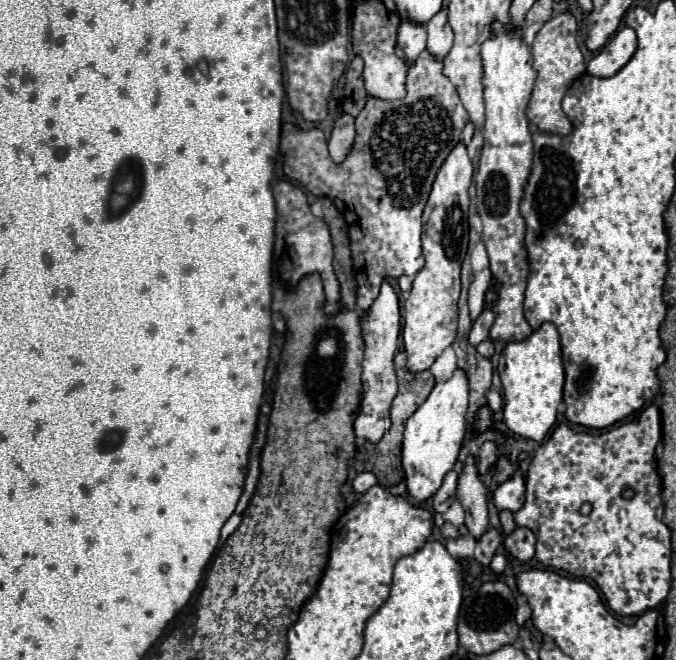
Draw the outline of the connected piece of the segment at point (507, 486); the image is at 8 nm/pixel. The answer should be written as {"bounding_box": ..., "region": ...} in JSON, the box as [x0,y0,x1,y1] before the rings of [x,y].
{"bounding_box":[494,472,524,514],"region":[[[516,472],[508,482],[496,488],[494,506],[498,512],[510,510],[512,514],[524,506],[524,478],[520,472]]]}

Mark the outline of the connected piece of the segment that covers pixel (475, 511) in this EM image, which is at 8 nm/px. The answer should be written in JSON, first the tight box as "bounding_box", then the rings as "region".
{"bounding_box":[458,456,488,540],"region":[[[468,456],[464,470],[458,478],[458,500],[466,512],[466,528],[478,540],[488,528],[488,510],[486,510],[486,488],[478,478],[478,468],[474,456]]]}

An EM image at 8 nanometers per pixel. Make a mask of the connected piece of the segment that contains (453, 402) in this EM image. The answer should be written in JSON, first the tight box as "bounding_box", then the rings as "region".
{"bounding_box":[402,370,468,502],"region":[[[456,370],[448,382],[436,384],[426,402],[408,418],[402,444],[402,468],[412,502],[424,502],[434,496],[444,476],[454,468],[466,432],[466,410],[468,380],[462,370]]]}

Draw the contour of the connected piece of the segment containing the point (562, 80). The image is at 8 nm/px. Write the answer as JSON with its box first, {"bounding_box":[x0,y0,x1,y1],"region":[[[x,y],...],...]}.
{"bounding_box":[528,12,586,134],"region":[[[570,12],[554,16],[548,20],[542,30],[536,34],[532,44],[532,66],[538,72],[532,98],[528,102],[528,120],[538,126],[540,132],[552,132],[552,134],[568,134],[572,130],[570,120],[562,112],[562,98],[568,90],[568,84],[572,84],[578,76],[586,72],[586,64],[582,58],[582,52],[576,44],[576,20]]]}

